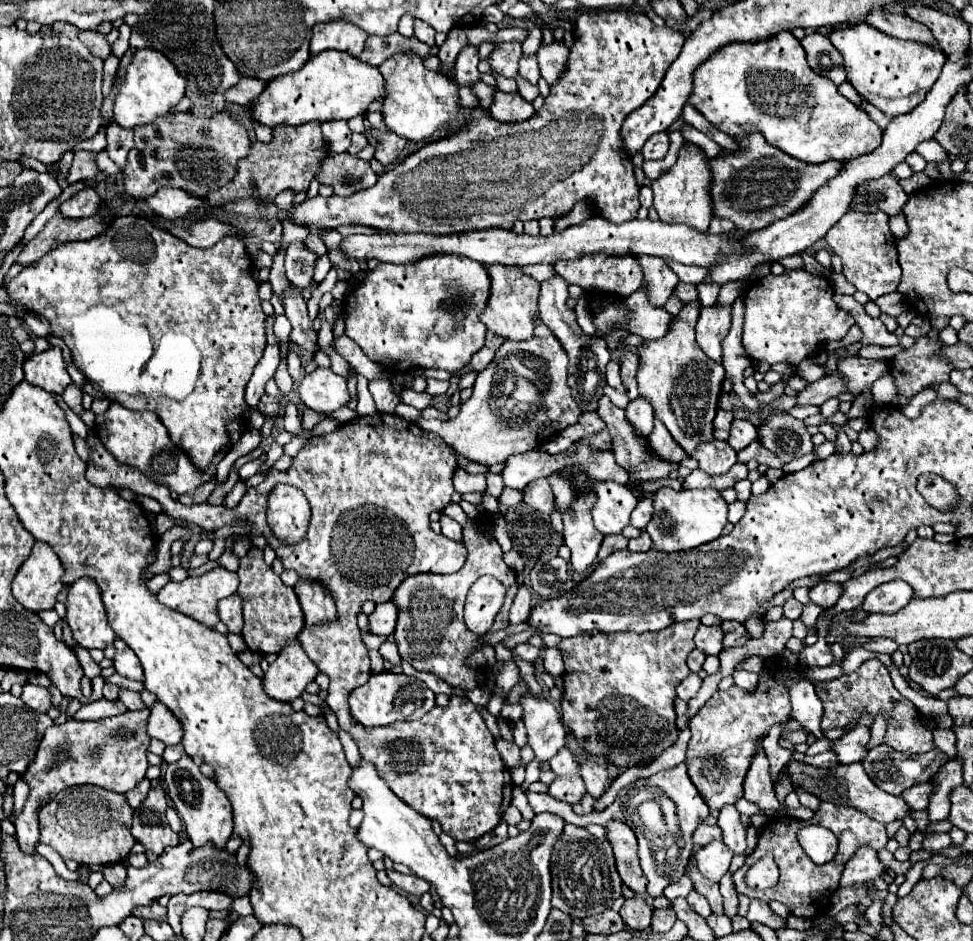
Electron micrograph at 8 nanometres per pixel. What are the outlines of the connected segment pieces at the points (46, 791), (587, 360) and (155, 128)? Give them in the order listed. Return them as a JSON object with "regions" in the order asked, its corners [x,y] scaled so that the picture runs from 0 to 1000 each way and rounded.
{"regions":[[[[147,753],[102,766],[69,766],[65,770],[54,770],[50,773],[50,777],[46,777],[34,811],[22,824],[32,836],[30,849],[22,866],[15,870],[15,881],[17,881],[15,889],[26,909],[36,909],[42,896],[38,860],[44,853],[52,851],[63,838],[91,832],[112,841],[131,843],[149,826],[153,815],[151,811],[153,781],[149,777],[151,762],[153,753]]],[[[570,292],[568,296],[562,296],[556,301],[556,318],[554,318],[554,333],[556,341],[570,354],[570,358],[577,362],[579,371],[585,377],[585,411],[589,413],[589,424],[595,428],[599,437],[612,437],[614,426],[620,420],[622,407],[622,388],[626,386],[628,377],[624,373],[622,360],[605,360],[597,354],[597,348],[591,341],[591,330],[581,324],[585,311],[583,301],[577,292]]],[[[196,118],[163,124],[161,129],[139,137],[139,156],[133,160],[131,177],[126,180],[128,205],[139,211],[149,211],[159,207],[163,199],[184,199],[196,207],[213,209],[215,203],[227,201],[235,190],[239,190],[242,173],[254,165],[256,154],[258,150],[252,135],[235,118],[223,118],[223,122],[217,124],[202,124]]]]}

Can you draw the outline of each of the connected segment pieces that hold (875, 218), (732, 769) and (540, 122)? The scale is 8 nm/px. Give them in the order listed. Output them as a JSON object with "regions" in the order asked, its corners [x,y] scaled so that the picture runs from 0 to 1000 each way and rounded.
{"regions":[[[[873,224],[860,235],[858,243],[852,243],[852,248],[848,250],[854,267],[860,269],[866,277],[866,292],[871,294],[871,299],[879,303],[881,309],[891,311],[893,318],[918,311],[926,296],[920,252],[912,239],[912,233],[914,231],[908,224],[899,224],[893,228]]],[[[801,696],[799,698],[792,698],[792,700],[794,700],[794,705],[786,705],[786,709],[780,713],[780,726],[778,726],[778,732],[774,736],[764,734],[760,730],[751,730],[747,734],[737,734],[718,753],[718,758],[708,766],[710,785],[708,785],[708,792],[706,792],[704,813],[706,813],[706,819],[708,819],[708,828],[712,830],[712,834],[716,836],[716,841],[720,843],[720,847],[725,849],[725,853],[731,860],[741,860],[745,855],[753,855],[755,851],[760,851],[764,847],[762,832],[764,832],[764,828],[766,828],[766,824],[770,819],[770,811],[774,809],[774,802],[778,800],[778,794],[784,787],[786,779],[794,770],[801,770],[805,775],[803,785],[813,787],[815,792],[829,790],[829,783],[831,783],[831,777],[829,775],[821,775],[821,777],[811,777],[809,775],[809,770],[813,766],[813,747],[811,747],[811,732],[807,728],[807,719],[811,717],[811,713],[813,713],[813,719],[815,722],[827,722],[831,726],[856,724],[856,722],[860,722],[860,719],[866,717],[866,702],[856,702],[850,709],[827,709],[827,707],[815,707],[813,709],[813,707],[805,707],[805,700]]],[[[642,10],[599,12],[591,22],[589,39],[591,46],[581,80],[566,92],[560,112],[540,131],[519,133],[494,118],[486,118],[470,141],[422,163],[416,171],[394,184],[383,199],[355,211],[348,207],[324,207],[307,218],[299,218],[295,233],[301,239],[330,243],[369,237],[392,248],[461,250],[482,243],[523,243],[529,235],[556,231],[570,233],[572,228],[583,228],[597,211],[612,218],[612,226],[630,237],[653,233],[657,199],[651,188],[651,173],[640,160],[636,137],[640,126],[675,97],[683,75],[696,63],[704,39],[688,29],[671,27],[663,14]]]]}

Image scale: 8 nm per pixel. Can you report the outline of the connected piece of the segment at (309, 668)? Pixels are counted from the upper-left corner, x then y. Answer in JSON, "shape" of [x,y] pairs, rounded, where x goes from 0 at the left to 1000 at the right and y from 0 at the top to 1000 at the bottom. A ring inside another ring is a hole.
{"shape":[[[303,679],[295,683],[285,702],[276,707],[270,717],[270,734],[283,745],[297,747],[303,741],[309,741],[316,726],[320,726],[326,715],[326,707],[313,696],[309,683]]]}

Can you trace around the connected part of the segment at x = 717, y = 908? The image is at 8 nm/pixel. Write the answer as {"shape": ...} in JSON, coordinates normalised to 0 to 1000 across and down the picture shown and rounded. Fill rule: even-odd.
{"shape":[[[714,919],[706,921],[706,928],[708,928],[710,936],[712,936],[714,947],[718,947],[718,949],[729,957],[733,970],[735,970],[735,972],[743,972],[745,968],[743,968],[743,953],[741,953],[741,949],[739,949],[739,940],[733,938],[733,936],[729,936],[729,934],[725,934]]]}

